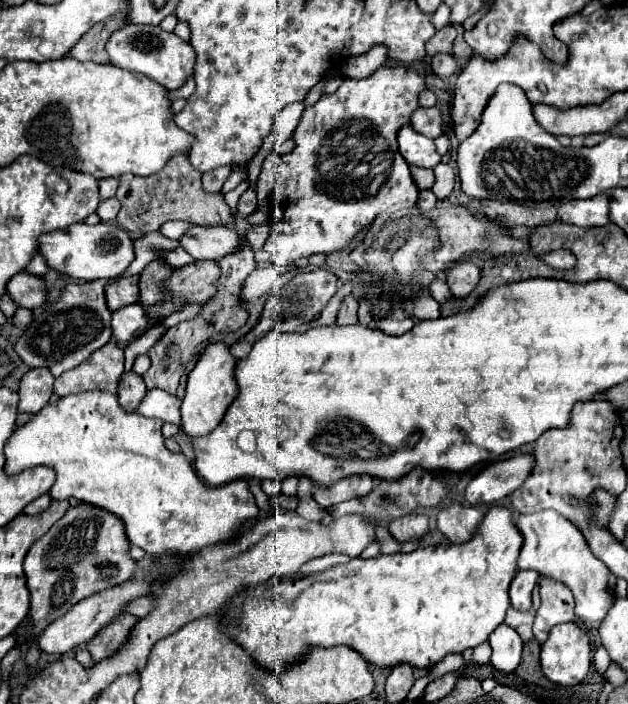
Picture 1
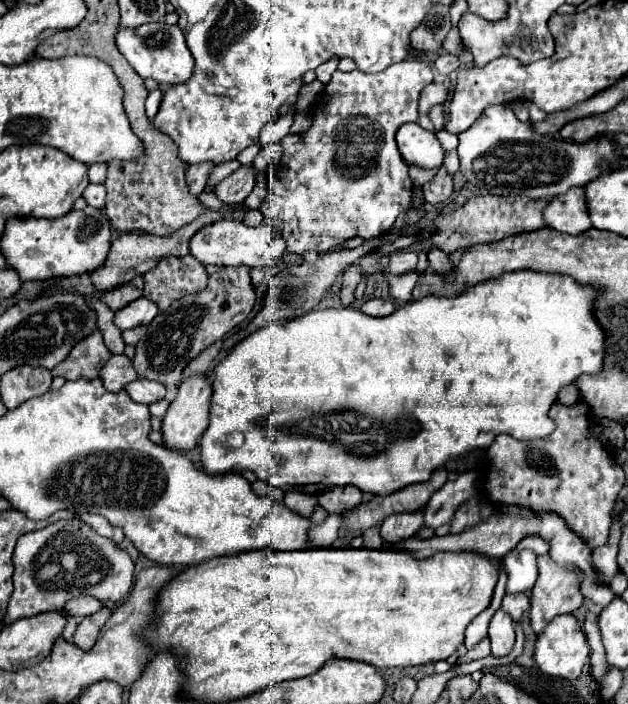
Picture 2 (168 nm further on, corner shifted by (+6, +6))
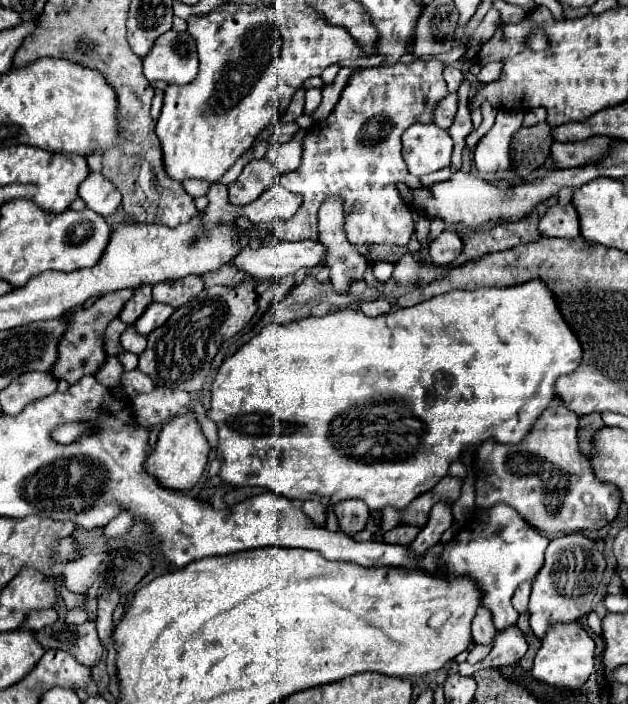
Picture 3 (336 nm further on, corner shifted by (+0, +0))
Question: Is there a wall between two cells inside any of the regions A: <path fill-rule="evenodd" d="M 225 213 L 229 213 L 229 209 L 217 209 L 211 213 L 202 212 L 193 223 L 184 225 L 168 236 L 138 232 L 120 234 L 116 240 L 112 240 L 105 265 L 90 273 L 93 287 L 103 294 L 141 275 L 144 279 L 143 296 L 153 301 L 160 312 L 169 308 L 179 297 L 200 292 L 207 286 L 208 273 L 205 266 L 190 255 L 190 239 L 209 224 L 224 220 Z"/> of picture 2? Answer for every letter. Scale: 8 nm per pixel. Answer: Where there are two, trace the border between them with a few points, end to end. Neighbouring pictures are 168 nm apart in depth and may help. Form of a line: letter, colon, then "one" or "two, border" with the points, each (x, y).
A: two, border (189, 254), (166, 256), (145, 274), (141, 275)

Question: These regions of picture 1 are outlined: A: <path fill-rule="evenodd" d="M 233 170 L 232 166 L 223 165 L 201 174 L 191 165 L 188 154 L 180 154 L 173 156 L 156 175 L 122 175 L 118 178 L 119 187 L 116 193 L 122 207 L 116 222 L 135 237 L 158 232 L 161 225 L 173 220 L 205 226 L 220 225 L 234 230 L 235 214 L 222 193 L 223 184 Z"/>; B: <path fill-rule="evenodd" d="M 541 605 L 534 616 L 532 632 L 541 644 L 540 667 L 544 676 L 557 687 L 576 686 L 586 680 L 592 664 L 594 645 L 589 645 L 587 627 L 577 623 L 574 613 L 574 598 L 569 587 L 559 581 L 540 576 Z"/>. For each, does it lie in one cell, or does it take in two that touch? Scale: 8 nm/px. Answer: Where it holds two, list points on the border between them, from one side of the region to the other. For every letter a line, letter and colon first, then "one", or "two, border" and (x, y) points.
A: two, border (202, 174), (201, 184), (207, 191), (221, 192)
B: two, border (576, 622), (565, 621), (556, 624), (548, 632), (542, 644)

